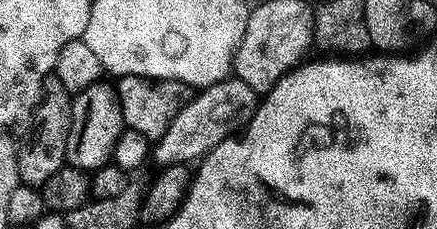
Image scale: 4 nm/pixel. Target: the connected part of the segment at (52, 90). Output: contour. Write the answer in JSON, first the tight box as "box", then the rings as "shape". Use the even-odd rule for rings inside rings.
{"box":[16,74,73,189],"shape":[[[55,74],[45,78],[44,90],[32,114],[30,135],[23,147],[16,153],[18,174],[22,184],[28,184],[31,188],[43,189],[45,182],[52,175],[58,174],[60,168],[65,167],[68,158],[73,99],[73,93],[68,92],[66,86],[62,86],[62,82],[58,82]]]}

